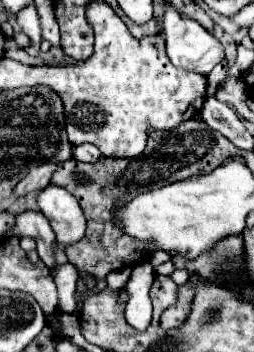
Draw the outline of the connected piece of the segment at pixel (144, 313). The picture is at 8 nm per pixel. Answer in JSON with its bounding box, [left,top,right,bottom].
[125,262,155,330]

